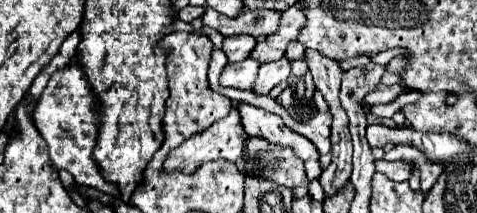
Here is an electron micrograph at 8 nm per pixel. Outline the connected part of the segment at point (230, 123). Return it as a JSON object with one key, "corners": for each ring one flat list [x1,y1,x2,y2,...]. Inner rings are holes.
{"corners":[[232,106,230,114,218,122,214,122,210,128,190,136,184,144,180,144,176,150,170,152,170,160,166,162,166,170,182,170,186,174,192,174,200,164,210,162,210,160,218,160,218,158,226,158,230,162,238,162,238,158,244,154,244,142,246,142,248,134,242,130,240,124,240,114,238,108]]}

